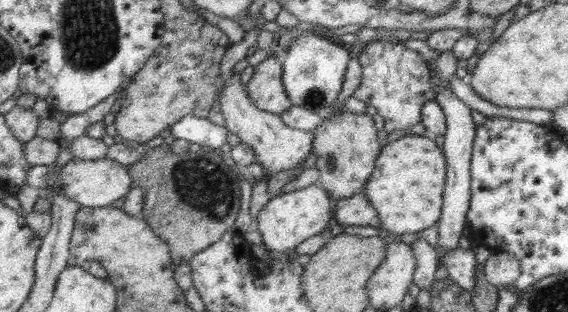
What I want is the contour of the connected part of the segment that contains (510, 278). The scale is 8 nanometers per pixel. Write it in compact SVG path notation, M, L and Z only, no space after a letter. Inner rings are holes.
M492 251L484 263L485 279L497 288L513 284L519 272L521 263L513 253Z

